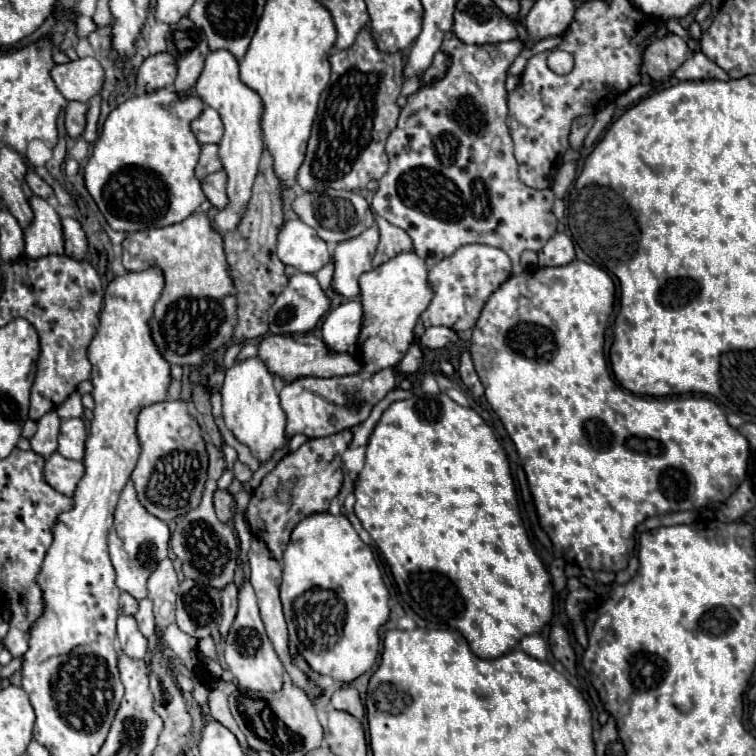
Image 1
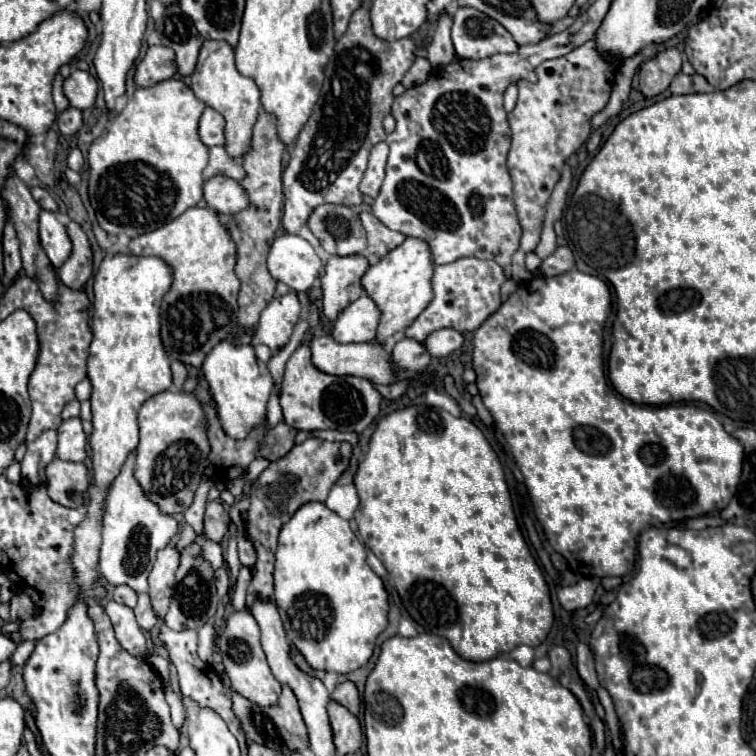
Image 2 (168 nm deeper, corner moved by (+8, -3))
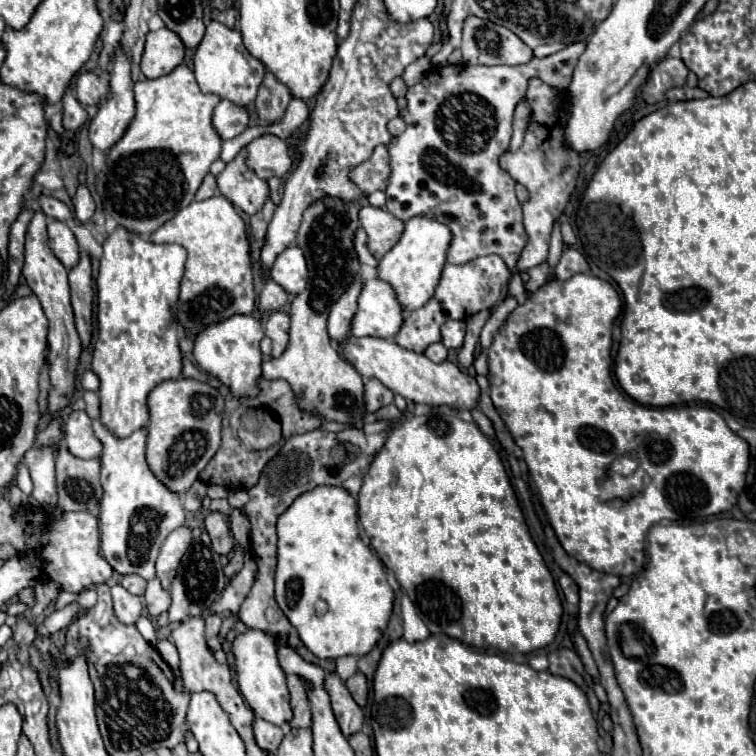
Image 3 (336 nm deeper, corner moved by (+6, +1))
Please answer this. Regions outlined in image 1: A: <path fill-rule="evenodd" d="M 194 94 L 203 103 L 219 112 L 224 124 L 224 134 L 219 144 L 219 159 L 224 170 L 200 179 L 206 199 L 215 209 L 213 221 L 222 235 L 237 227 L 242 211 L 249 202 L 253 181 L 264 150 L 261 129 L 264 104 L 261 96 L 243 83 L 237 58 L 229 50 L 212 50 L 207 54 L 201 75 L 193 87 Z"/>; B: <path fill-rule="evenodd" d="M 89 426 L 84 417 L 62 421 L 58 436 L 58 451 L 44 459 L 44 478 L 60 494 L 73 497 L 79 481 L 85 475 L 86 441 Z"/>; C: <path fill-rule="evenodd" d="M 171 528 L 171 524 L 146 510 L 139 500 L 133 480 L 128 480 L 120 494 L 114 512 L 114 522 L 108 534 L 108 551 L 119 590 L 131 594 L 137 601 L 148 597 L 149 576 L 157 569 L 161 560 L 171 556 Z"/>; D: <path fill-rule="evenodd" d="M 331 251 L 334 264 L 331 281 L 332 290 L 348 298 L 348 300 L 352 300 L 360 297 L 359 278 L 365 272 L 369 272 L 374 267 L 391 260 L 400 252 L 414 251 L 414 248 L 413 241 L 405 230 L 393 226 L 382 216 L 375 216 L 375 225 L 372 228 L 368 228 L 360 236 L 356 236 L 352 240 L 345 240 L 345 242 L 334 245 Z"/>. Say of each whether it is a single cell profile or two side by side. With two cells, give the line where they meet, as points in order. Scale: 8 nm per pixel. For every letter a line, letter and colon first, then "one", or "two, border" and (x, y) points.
A: two, border (224, 170), (227, 178), (225, 189), (228, 202), (224, 207), (215, 210)
B: two, border (58, 450), (65, 457), (82, 461)
C: one
D: two, border (375, 224), (378, 231), (378, 242), (371, 258), (371, 265), (373, 267)

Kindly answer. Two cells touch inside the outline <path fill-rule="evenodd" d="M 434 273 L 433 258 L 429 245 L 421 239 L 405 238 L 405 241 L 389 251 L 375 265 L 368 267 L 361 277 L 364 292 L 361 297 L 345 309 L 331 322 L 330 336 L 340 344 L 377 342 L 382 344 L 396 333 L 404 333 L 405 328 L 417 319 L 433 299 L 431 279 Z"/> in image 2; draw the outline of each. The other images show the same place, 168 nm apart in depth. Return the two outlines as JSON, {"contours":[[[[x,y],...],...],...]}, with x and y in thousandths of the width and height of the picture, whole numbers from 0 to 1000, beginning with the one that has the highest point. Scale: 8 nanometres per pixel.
{"contours":[[[[536,315],[536,319],[515,332],[496,351],[487,353],[478,366],[476,376],[481,388],[496,399],[501,409],[501,426],[495,452],[505,455],[524,440],[534,440],[536,434],[552,422],[573,396],[570,369],[574,361],[573,341],[567,324],[557,316]]],[[[480,386],[438,426],[437,444],[450,455],[495,452],[501,419],[496,399]]]]}

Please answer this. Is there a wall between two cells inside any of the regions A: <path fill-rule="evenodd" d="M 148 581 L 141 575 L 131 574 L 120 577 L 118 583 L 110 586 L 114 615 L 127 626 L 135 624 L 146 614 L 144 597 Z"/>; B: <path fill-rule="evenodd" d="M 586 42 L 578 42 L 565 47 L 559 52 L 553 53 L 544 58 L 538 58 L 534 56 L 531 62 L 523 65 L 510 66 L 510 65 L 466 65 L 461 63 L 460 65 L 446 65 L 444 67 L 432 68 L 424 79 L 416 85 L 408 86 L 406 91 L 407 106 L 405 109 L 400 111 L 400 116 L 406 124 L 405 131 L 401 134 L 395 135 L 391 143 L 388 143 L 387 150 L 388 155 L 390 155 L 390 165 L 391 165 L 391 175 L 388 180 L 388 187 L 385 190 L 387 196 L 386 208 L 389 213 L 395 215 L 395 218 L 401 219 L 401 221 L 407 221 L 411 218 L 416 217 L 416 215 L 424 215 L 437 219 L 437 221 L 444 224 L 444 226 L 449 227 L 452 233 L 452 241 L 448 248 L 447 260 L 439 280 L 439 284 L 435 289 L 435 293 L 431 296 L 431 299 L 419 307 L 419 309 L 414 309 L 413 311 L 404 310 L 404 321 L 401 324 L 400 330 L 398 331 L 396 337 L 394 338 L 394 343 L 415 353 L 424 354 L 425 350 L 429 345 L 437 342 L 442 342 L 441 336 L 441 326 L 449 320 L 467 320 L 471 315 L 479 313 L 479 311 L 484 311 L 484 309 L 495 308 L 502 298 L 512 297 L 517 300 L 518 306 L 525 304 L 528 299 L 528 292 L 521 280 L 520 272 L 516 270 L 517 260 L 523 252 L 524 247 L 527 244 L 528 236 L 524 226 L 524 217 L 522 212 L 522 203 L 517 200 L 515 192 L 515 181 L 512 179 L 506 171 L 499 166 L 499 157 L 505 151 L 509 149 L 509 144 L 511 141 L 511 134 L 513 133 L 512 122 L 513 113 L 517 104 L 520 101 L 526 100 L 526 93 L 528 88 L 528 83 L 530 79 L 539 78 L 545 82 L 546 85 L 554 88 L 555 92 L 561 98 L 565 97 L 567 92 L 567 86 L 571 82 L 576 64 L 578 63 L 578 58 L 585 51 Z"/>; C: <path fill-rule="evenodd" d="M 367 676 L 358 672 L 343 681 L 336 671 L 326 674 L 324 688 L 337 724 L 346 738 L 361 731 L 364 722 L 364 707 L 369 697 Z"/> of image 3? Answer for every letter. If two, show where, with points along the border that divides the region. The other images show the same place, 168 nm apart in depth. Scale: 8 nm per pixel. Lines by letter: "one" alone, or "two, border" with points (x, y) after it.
A: two, border (118, 583), (131, 593), (141, 596)
B: two, border (446, 262), (462, 264), (477, 256), (491, 253), (497, 254), (511, 273), (504, 296)
C: two, border (345, 682), (351, 697), (363, 709)

